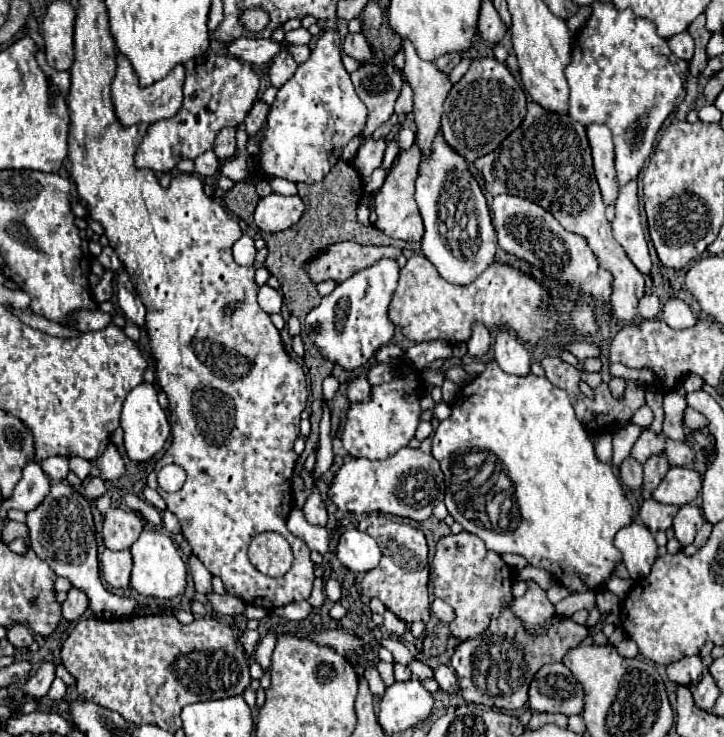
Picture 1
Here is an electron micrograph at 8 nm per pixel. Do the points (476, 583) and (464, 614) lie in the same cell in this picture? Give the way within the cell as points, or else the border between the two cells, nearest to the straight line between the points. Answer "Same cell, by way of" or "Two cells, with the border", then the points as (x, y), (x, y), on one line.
Same cell, by way of (472, 604)

